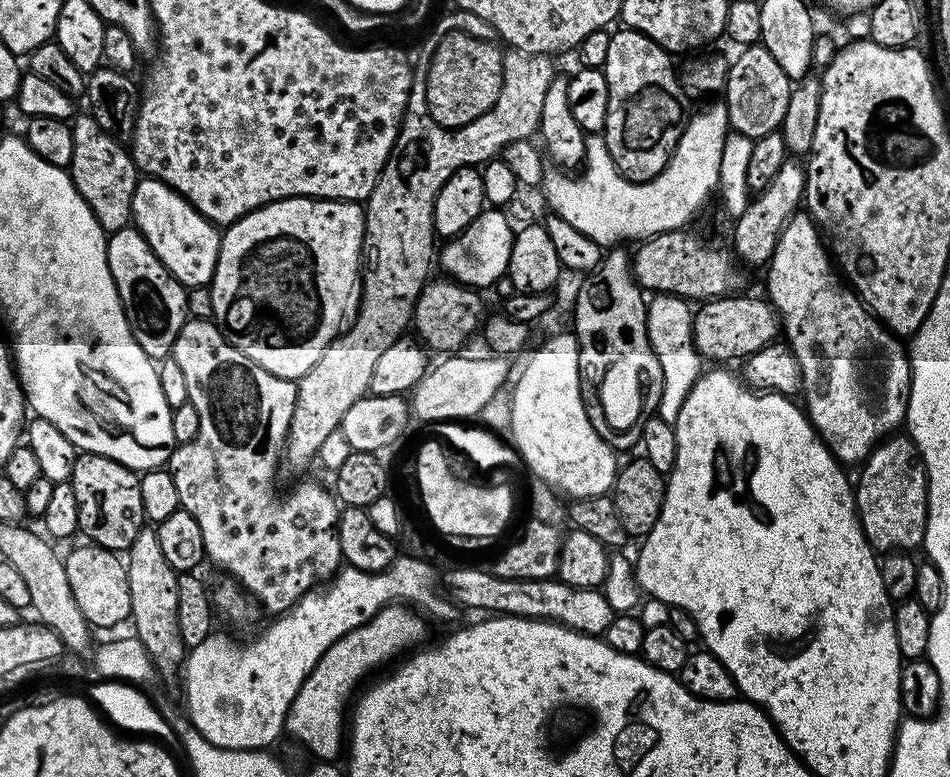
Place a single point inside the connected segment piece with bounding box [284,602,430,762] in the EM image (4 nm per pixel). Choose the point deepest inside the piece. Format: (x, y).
(316, 719)

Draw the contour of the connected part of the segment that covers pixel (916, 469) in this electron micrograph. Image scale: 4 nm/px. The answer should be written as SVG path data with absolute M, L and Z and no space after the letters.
M893 435L876 446L856 480L856 509L868 542L878 552L913 551L924 543L928 524L928 475L911 437Z

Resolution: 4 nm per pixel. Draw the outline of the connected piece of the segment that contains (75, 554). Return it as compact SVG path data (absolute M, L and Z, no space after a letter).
M84 542L81 548L73 550L69 556L63 557L66 566L66 578L70 578L70 590L74 594L74 602L78 602L78 610L88 619L93 629L112 628L129 619L130 582L125 561L120 560L111 548L102 548L91 542Z

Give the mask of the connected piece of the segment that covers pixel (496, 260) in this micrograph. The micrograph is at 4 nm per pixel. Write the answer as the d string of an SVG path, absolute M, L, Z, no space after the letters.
M485 210L481 212L466 230L462 230L457 236L451 237L448 244L439 249L438 264L445 268L447 275L458 284L475 290L485 290L495 280L505 279L508 263L510 262L510 250L512 249L512 237L514 227L503 216L500 210Z

